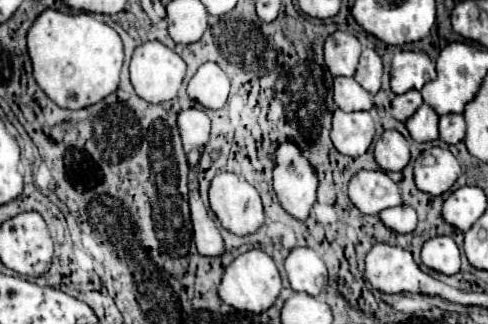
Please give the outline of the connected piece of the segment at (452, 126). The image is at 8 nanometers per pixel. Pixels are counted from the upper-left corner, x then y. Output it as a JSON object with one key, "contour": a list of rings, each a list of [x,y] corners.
{"contour":[[[447,115],[439,119],[439,137],[449,143],[449,145],[457,145],[459,141],[465,139],[465,119],[463,115]]]}

